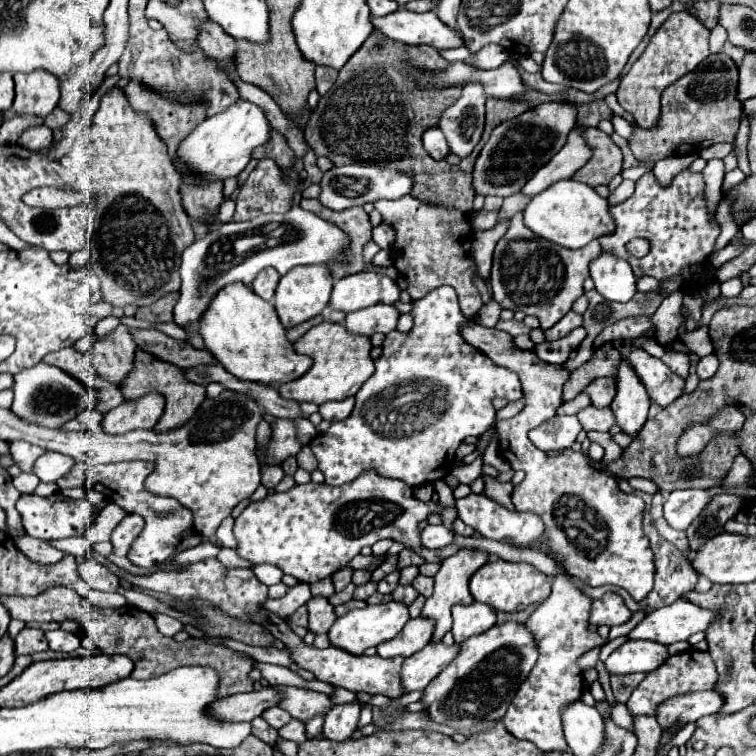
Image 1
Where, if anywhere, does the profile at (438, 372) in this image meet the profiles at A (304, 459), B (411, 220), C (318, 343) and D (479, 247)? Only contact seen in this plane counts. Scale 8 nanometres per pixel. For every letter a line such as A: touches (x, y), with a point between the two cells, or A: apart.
A: touches (314, 455)
B: touches (456, 294)
C: touches (366, 379)
D: apart

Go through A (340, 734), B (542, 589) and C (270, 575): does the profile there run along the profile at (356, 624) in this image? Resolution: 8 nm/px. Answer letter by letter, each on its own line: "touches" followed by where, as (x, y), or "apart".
A: apart
B: apart
C: apart

